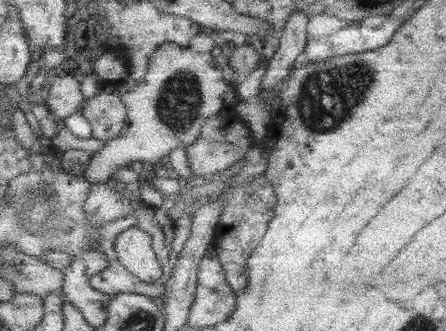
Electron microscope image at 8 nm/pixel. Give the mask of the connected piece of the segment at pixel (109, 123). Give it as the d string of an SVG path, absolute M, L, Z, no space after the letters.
M100 79L99 93L89 98L83 111L91 123L95 139L107 142L118 138L127 125L127 106L121 99L117 84L109 80Z

